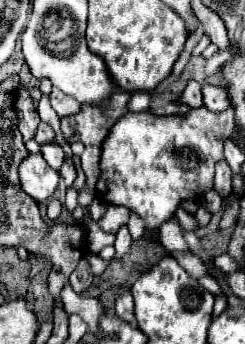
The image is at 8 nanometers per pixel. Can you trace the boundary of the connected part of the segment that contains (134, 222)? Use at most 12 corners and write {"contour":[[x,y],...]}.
{"contour":[[131,212],[127,228],[133,240],[145,234],[145,222]]}

